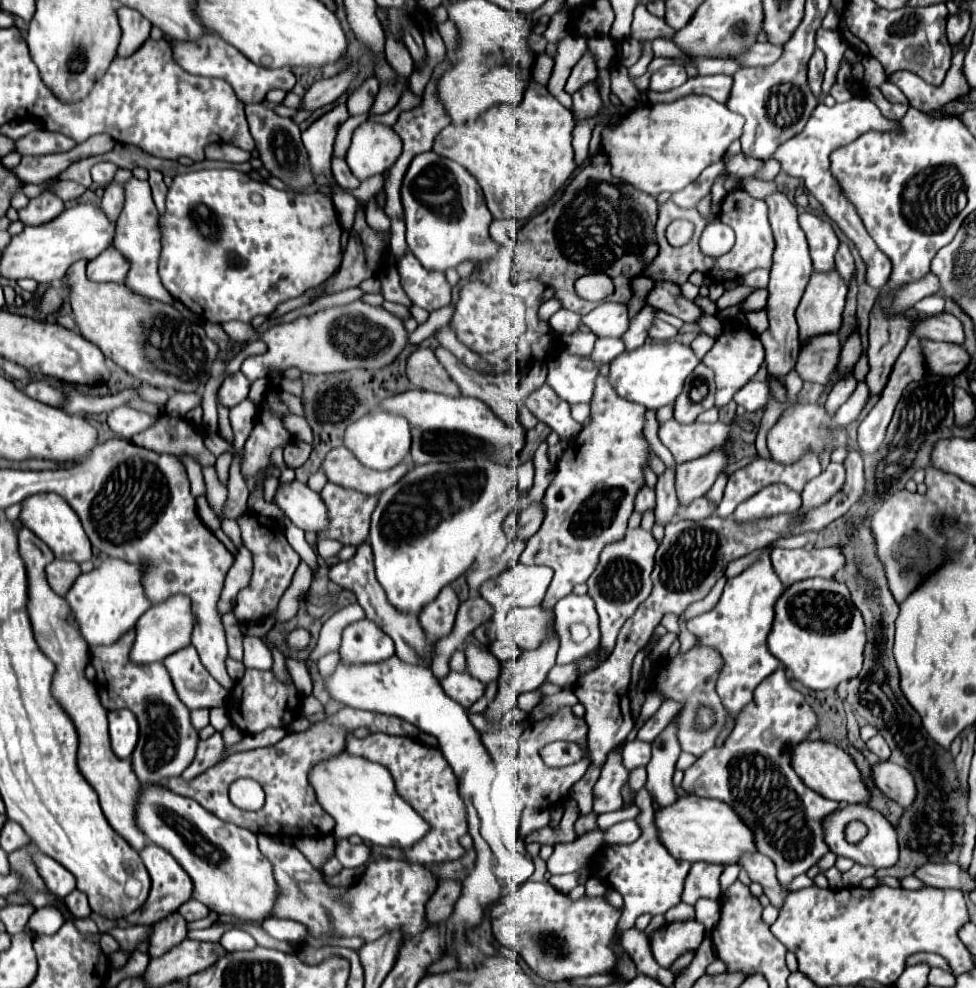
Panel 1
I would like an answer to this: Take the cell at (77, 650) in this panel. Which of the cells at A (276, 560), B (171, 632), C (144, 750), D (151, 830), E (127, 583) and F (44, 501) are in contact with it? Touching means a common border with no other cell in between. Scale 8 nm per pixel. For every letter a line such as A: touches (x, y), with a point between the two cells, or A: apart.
A: apart
B: apart
C: touches (99, 696)
D: touches (136, 818)
E: touches (79, 635)
F: touches (40, 539)

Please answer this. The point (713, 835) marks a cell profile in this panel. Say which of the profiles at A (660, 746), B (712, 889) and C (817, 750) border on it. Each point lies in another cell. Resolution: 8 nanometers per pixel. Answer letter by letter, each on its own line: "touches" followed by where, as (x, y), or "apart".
A: touches (672, 804)
B: touches (707, 863)
C: apart

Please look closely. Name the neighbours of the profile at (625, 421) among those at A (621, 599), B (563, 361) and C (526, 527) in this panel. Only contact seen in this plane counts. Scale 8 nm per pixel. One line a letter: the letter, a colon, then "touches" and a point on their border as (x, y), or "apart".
A: touches (601, 553)
B: touches (593, 388)
C: touches (540, 524)

